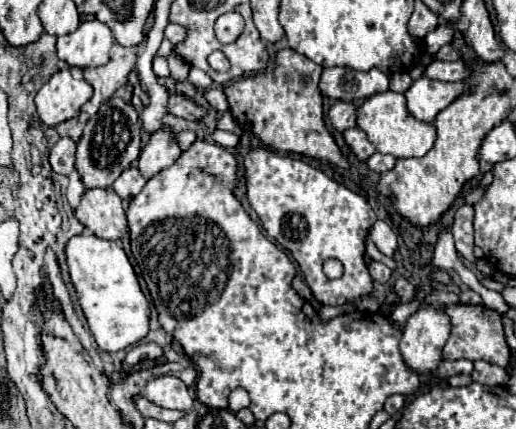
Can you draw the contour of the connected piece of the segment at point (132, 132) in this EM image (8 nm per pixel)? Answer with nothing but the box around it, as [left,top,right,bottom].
[75,97,141,189]

